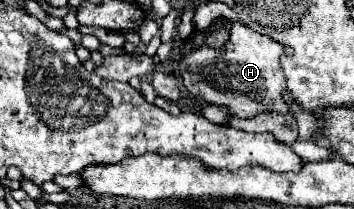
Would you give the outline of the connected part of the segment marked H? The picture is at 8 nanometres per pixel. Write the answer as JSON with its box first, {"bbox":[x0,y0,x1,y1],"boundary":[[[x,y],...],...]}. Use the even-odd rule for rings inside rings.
{"bbox":[178,22,288,118],"boundary":[[[230,22],[230,36],[222,48],[202,44],[178,60],[178,74],[186,90],[204,100],[206,104],[226,108],[230,116],[252,118],[260,112],[288,112],[288,104],[282,100],[286,80],[280,68],[280,44],[272,38],[252,32],[242,22]]]}

